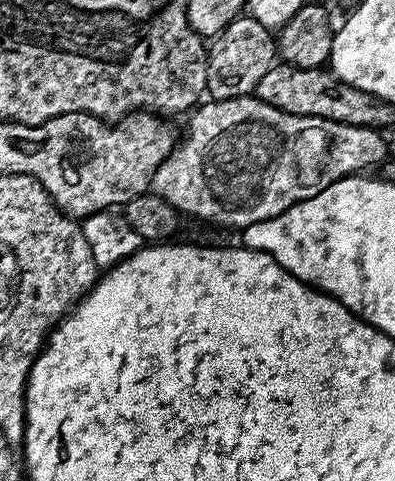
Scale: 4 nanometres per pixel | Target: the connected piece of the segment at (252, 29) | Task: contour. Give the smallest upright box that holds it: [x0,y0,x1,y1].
[206,17,277,99]

